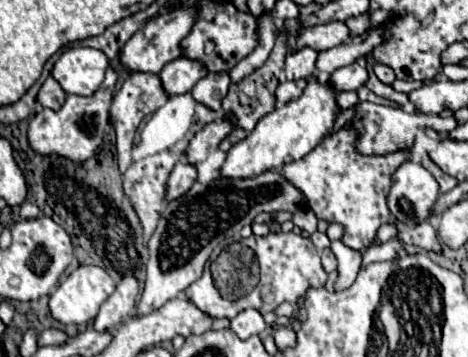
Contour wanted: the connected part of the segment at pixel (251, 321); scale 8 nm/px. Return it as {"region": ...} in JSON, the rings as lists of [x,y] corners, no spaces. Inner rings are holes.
{"region":[[[244,310],[230,320],[230,330],[234,330],[242,340],[254,334],[260,334],[264,328],[266,328],[266,322],[258,310]]]}

